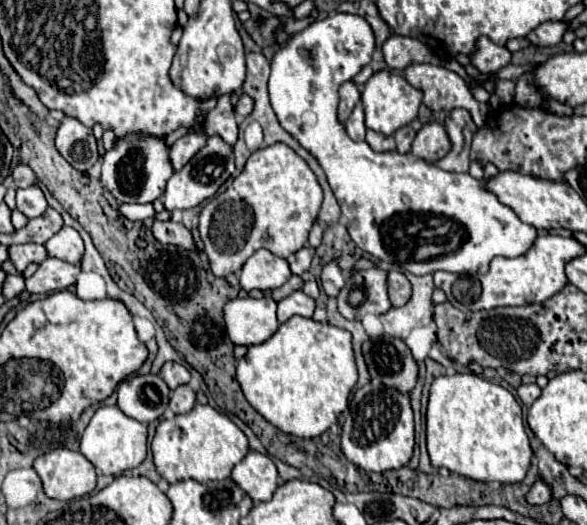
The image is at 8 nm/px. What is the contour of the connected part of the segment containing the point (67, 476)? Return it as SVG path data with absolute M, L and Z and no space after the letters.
M52 450L34 460L34 470L42 480L46 496L54 500L74 500L96 488L94 466L80 452Z

